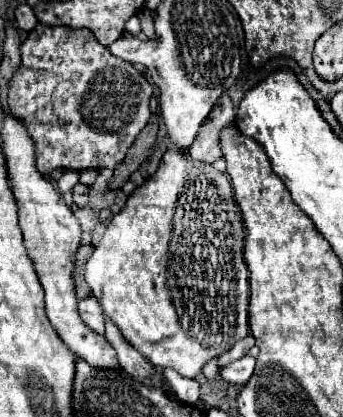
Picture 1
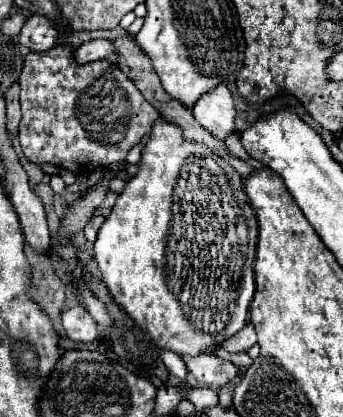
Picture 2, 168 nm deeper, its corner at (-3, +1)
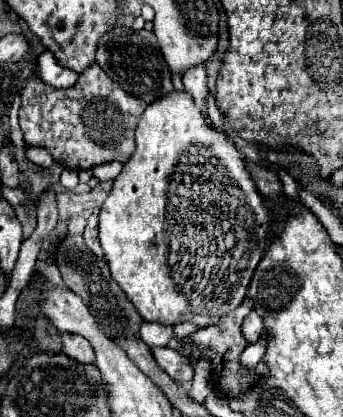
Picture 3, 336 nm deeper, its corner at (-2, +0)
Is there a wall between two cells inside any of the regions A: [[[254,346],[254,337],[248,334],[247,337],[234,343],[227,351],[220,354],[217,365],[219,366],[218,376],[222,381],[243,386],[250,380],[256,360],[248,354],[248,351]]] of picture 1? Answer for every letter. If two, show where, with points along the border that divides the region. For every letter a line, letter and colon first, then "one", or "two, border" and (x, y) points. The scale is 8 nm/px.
A: two, border (247, 354), (233, 360), (219, 368)

